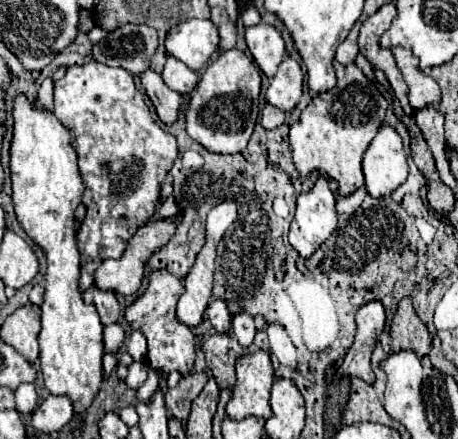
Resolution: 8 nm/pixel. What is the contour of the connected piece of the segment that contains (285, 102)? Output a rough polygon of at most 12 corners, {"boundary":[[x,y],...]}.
{"boundary":[[285,57],[265,93],[287,113],[299,103],[303,71]]}

